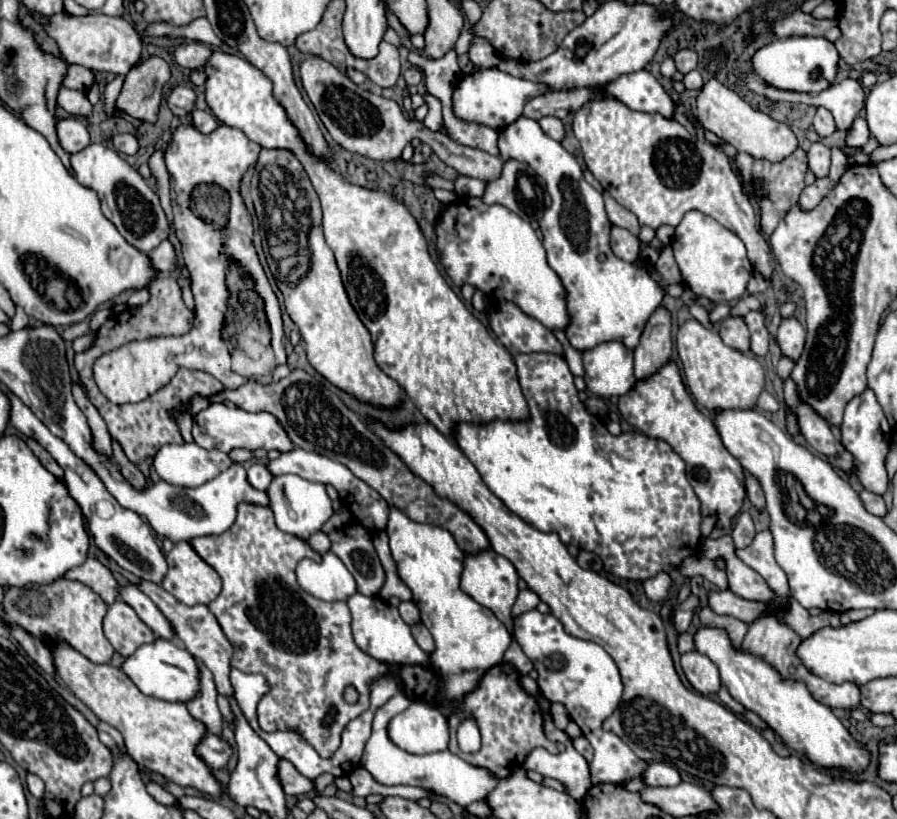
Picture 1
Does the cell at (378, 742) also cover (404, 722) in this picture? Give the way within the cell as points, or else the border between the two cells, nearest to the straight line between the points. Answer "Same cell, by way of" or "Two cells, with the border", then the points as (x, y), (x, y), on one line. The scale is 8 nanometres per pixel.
Two cells, with the border (412, 701), (408, 709), (395, 715), (389, 721), (387, 727), (389, 739), (397, 747), (403, 749), (403, 751), (408, 751), (415, 755), (448, 750)

